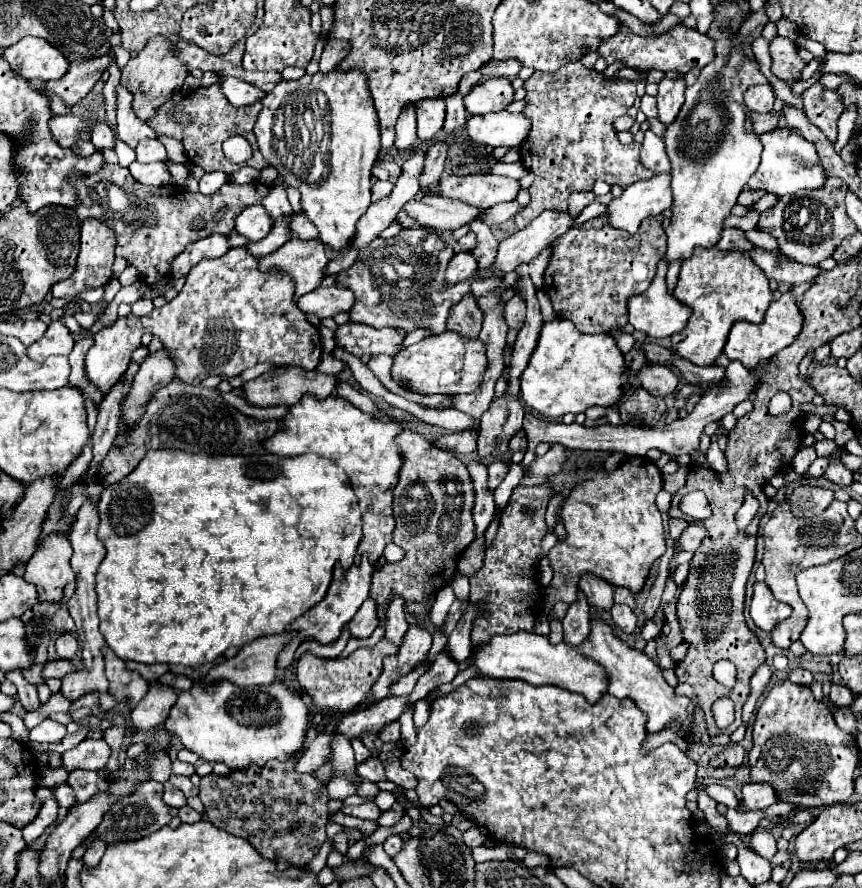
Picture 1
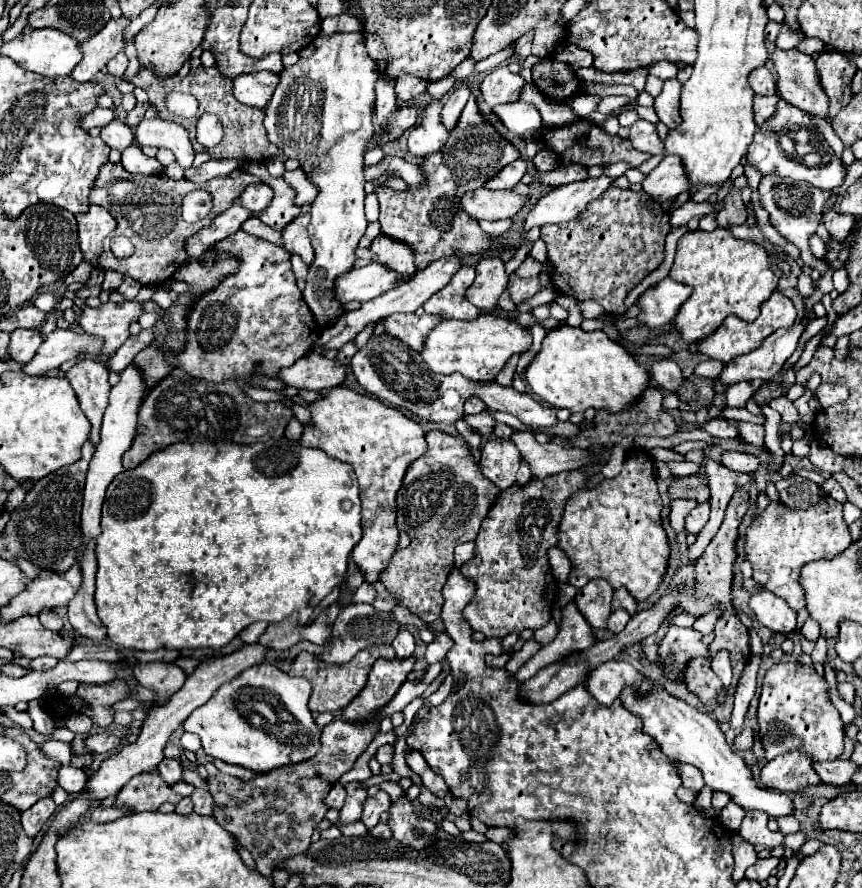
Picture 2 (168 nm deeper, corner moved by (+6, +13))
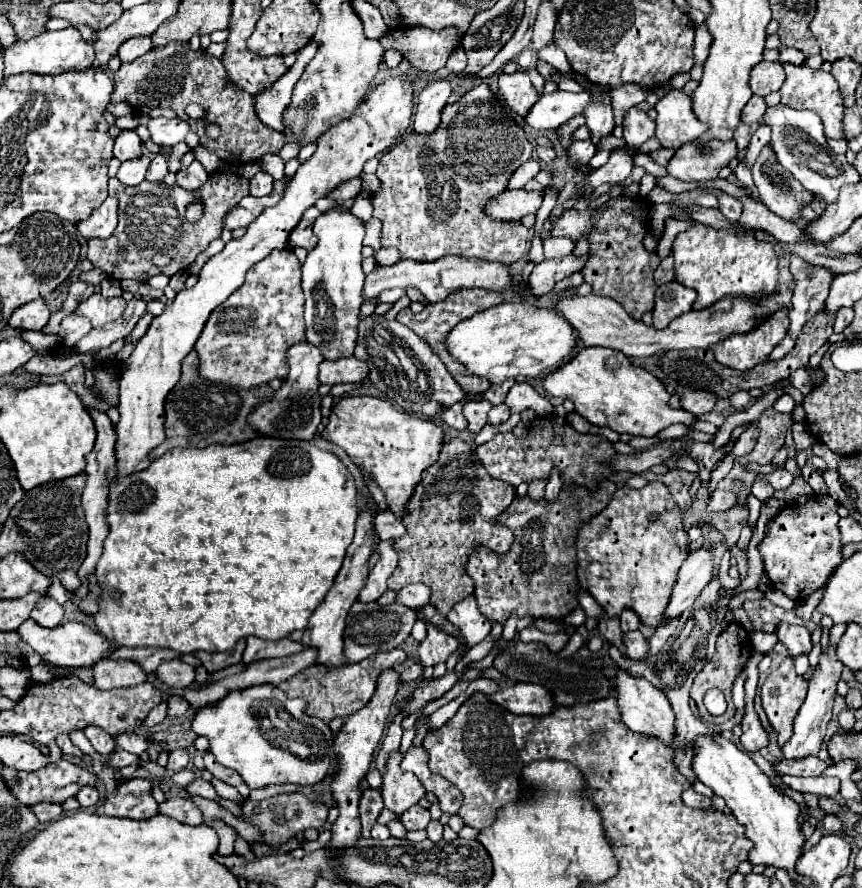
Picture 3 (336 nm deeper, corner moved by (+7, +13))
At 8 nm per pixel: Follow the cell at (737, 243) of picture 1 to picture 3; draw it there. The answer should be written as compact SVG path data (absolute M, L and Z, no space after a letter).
M724 192L718 194L718 208L732 222L736 222L742 214L742 202L730 194L724 194Z

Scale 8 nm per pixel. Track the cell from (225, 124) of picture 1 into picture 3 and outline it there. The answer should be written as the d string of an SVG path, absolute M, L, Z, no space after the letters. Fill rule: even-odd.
M172 42L170 46L152 48L132 62L122 62L120 70L114 74L112 102L126 102L130 108L140 104L148 108L172 108L178 116L186 116L184 108L188 104L202 104L208 112L206 120L190 120L190 126L200 136L202 146L218 154L218 158L228 164L256 162L264 154L278 154L286 144L284 134L258 122L258 116L254 114L254 98L230 82L222 60L210 56L204 48L190 50L188 42ZM206 122L220 126L218 138L212 140L206 136Z

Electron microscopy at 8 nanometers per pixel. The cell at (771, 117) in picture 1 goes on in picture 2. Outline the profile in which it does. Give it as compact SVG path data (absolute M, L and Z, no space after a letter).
M773 94L773 96L755 96L753 110L755 110L757 126L761 126L777 110L777 100L779 100L777 94Z

